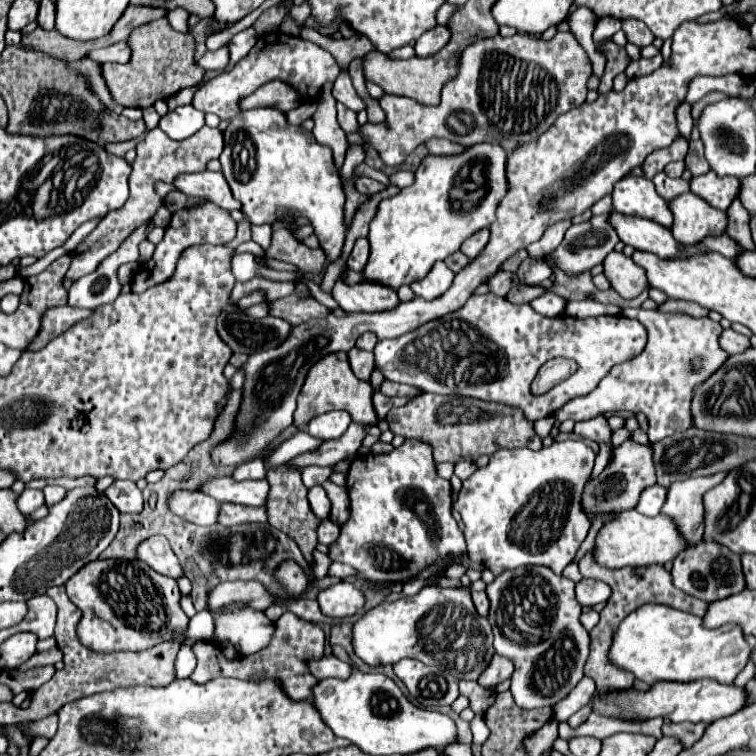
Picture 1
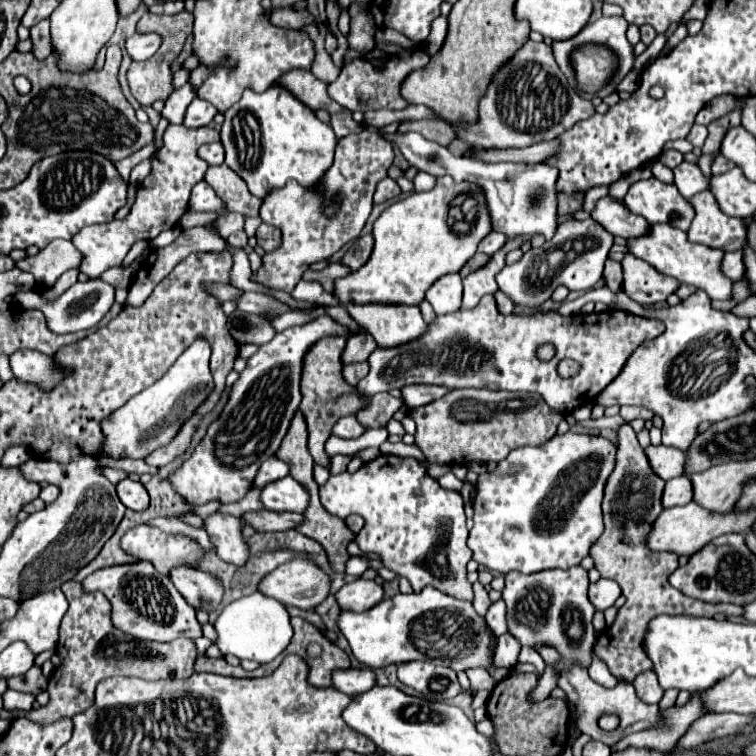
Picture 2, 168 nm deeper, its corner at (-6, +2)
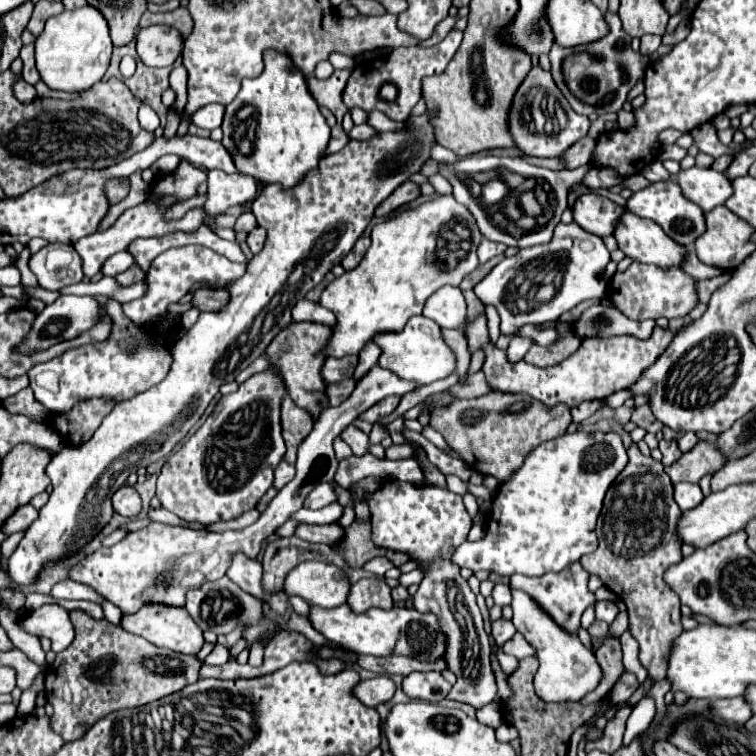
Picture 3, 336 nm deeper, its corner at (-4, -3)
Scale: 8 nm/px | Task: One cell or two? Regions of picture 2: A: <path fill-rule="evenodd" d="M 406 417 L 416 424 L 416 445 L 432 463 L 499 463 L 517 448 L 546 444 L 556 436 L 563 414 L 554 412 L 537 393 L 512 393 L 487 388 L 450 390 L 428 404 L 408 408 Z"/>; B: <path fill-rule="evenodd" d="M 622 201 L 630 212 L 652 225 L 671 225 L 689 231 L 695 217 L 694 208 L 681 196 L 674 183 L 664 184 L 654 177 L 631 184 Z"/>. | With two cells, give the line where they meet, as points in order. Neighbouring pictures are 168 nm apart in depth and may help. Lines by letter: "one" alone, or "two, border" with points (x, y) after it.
A: one
B: one

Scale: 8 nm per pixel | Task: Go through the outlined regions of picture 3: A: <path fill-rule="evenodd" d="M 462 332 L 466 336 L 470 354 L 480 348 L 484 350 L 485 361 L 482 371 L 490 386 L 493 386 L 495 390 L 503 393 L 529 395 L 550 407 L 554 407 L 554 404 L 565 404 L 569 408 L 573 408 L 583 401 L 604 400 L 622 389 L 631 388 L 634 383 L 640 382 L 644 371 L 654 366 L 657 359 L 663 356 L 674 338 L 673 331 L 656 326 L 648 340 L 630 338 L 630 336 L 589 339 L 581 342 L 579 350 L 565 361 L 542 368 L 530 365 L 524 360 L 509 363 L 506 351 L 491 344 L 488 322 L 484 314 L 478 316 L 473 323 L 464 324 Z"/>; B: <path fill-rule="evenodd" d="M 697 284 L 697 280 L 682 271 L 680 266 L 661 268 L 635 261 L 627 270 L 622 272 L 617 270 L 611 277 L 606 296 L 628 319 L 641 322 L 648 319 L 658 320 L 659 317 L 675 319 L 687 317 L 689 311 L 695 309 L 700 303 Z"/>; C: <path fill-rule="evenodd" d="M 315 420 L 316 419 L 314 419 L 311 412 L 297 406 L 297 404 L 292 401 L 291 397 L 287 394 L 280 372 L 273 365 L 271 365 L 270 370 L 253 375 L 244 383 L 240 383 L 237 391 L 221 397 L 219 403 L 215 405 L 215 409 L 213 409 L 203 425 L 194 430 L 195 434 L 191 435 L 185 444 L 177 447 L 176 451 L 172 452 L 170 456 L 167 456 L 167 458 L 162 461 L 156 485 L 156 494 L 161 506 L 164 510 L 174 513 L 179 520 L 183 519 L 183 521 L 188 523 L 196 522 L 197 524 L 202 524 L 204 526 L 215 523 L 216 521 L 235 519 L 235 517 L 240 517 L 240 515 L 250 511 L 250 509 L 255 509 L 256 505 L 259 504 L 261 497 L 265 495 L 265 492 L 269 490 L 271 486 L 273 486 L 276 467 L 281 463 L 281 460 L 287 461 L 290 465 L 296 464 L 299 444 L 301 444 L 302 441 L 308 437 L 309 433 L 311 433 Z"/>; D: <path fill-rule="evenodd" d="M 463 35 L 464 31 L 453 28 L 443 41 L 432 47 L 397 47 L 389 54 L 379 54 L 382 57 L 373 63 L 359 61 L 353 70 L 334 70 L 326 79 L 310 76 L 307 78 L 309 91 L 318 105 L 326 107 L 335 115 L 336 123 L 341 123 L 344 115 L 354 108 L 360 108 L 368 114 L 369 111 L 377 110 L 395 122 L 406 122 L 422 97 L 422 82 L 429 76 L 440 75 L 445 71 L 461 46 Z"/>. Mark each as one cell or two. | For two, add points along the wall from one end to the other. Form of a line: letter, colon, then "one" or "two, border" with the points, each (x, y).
A: one
B: one
C: two, border (286, 394), (280, 398), (279, 414), (281, 435), (285, 445), (284, 459)
D: two, border (352, 70), (342, 90), (342, 101), (349, 110)

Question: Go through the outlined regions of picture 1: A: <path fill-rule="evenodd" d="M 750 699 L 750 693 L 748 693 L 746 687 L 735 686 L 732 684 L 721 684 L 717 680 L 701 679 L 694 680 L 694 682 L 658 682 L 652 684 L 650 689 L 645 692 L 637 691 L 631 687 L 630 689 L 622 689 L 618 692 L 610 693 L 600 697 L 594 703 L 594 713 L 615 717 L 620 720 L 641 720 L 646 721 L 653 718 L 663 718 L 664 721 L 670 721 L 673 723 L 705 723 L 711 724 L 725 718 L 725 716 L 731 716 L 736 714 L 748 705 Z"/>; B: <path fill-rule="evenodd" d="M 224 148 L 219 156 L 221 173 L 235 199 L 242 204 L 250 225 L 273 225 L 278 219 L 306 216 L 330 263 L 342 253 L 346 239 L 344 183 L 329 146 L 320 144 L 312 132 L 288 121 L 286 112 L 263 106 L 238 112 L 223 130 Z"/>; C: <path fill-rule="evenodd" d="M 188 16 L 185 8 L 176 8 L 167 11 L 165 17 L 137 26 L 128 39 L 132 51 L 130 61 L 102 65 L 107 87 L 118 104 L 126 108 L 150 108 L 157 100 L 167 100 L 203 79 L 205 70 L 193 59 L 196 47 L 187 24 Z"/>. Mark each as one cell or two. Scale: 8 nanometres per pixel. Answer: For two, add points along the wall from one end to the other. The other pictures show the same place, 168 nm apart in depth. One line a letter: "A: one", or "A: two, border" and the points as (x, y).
A: one
B: one
C: two, border (166, 17), (166, 20), (174, 28), (189, 32)

